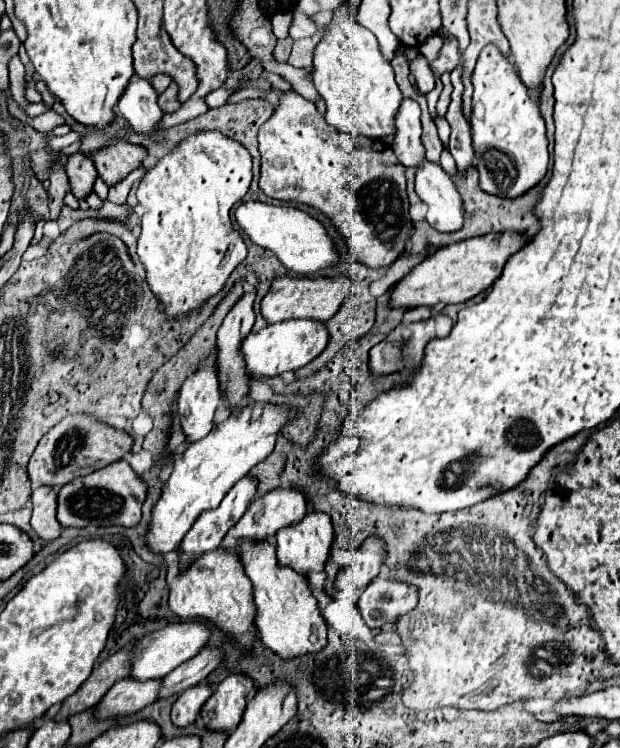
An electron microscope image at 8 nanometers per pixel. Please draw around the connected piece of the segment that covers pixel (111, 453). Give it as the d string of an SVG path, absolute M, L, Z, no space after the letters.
M68 415L40 439L28 463L28 479L32 483L58 489L76 477L88 475L98 467L106 467L122 459L122 455L130 449L132 439L126 433L112 429L90 415Z

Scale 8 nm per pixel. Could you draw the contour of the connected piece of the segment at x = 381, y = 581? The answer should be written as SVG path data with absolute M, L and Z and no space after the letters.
M378 575L360 595L358 613L370 629L380 629L386 621L402 617L418 603L418 587L406 581Z

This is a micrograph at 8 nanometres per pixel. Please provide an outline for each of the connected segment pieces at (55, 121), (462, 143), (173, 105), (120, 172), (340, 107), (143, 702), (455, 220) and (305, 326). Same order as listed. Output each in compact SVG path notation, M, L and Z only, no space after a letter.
M46 111L46 113L42 113L42 115L38 115L38 117L32 119L32 125L34 125L38 131L52 131L54 127L64 125L64 123L66 123L64 117L58 115L56 111Z
M456 67L452 71L452 85L454 85L454 91L452 91L450 107L446 113L446 119L448 119L450 129L452 129L448 149L450 149L452 157L456 159L456 167L462 171L472 163L474 151L472 151L472 143L470 143L470 123L466 123L464 111L458 109L458 107L462 107L462 91L464 91L460 67Z
M172 83L160 97L158 97L158 103L160 103L160 109L164 113L174 113L182 103L178 103L178 85Z
M122 139L110 147L96 149L92 159L96 163L98 175L106 181L106 185L114 185L144 163L146 147Z
M346 1L334 11L320 43L314 47L314 87L326 101L326 121L338 131L362 133L380 139L394 131L394 115L402 101L402 91L394 79L390 61L382 55L378 39L362 27Z
M126 677L118 681L96 707L98 711L102 711L102 715L108 715L108 717L130 715L154 703L158 699L160 689L162 689L162 679L138 681L138 679Z
M424 157L424 161L416 167L416 193L428 205L426 221L434 229L454 231L462 227L462 199L440 163Z
M294 319L282 321L274 325L266 325L258 333L250 333L242 341L244 369L246 375L254 377L278 377L284 371L296 371L316 359L328 343L328 331L324 323L314 323L310 319Z

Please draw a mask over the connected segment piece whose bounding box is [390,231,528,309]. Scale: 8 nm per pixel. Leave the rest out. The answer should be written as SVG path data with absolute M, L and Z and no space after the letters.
M490 233L482 237L472 237L466 241L452 243L448 247L438 249L434 255L428 255L422 263L412 267L394 287L390 295L390 307L434 307L438 303L454 305L472 299L480 291L488 289L500 275L502 267L510 255L514 255L522 245L526 245L528 237L524 233Z

